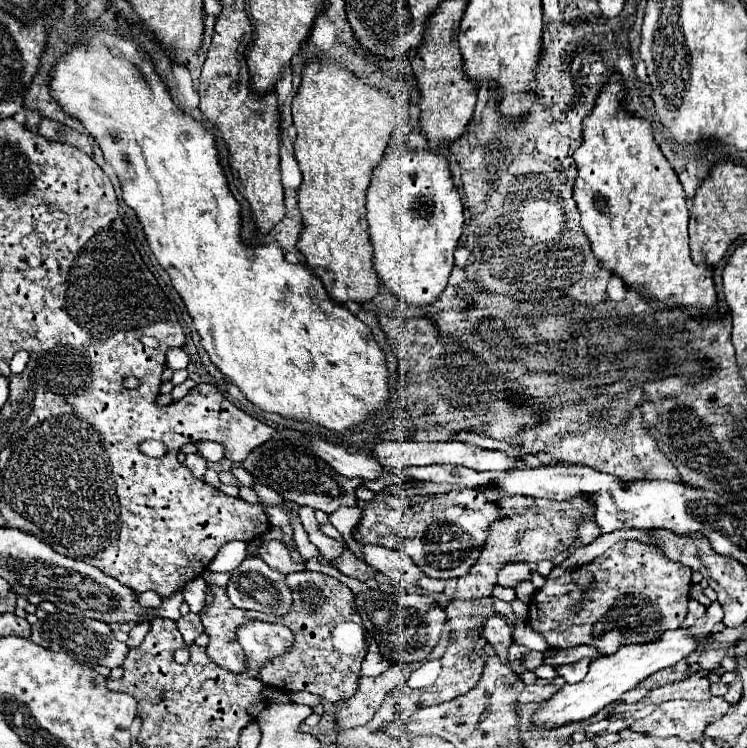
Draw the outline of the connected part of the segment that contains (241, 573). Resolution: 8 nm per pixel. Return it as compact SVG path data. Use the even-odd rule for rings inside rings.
M248 558L242 562L242 566L238 566L228 580L228 598L234 606L238 608L248 608L248 610L260 610L266 614L286 614L288 606L292 602L290 590L288 586L284 586L284 574L276 574L274 570L270 570L270 566L260 560L260 558Z

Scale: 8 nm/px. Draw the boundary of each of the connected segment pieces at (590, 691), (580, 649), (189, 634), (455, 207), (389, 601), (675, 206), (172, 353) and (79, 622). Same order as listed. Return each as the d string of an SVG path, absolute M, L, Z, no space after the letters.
M713 601L708 606L708 614L704 618L700 618L700 622L696 622L690 630L678 628L678 630L672 630L668 634L662 634L654 642L628 644L628 646L622 646L616 654L598 656L596 660L590 662L590 670L588 670L588 674L586 674L586 678L582 682L564 684L552 698L540 702L538 710L532 714L532 726L536 726L538 730L546 732L546 730L560 728L560 726L566 726L566 724L572 724L572 722L588 720L590 716L594 716L604 706L616 702L624 692L628 692L634 686L638 686L650 674L658 672L662 668L674 666L682 658L686 658L692 650L696 650L696 642L692 638L704 638L704 636L712 634L712 626L716 622L720 622L722 616L724 614L722 614L721 604L718 604L718 601Z
M576 646L576 648L568 648L568 650L552 650L552 658L546 658L546 660L550 660L550 666L560 666L560 664L578 662L584 656L596 658L598 652L592 646Z
M188 612L186 616L180 616L180 620L176 622L180 634L184 636L184 642L188 642L188 646L194 644L196 636L200 636L204 632L204 626L202 626L202 620L198 614L194 612Z
M394 142L390 146L390 154L386 154L382 158L380 166L376 166L370 188L368 188L368 204L366 204L368 214L366 214L366 218L368 218L368 236L370 236L370 244L372 244L372 266L378 274L378 280L382 282L382 286L388 288L390 292L398 294L408 306L430 306L432 302L436 302L438 296L444 292L448 278L450 278L450 272L454 268L454 250L458 248L458 240L460 240L462 230L464 230L464 208L462 208L462 200L460 200L450 176L452 174L448 170L448 162L442 156L436 156L434 152L428 152L428 150L416 150L414 152L414 150L408 150L400 142Z
M374 586L366 590L364 594L356 596L356 608L362 614L366 632L376 640L380 654L390 664L414 664L426 660L426 656L432 652L432 648L438 642L442 622L446 620L446 614L442 608L436 606L434 598L422 596L420 604L402 604L404 594L394 590L392 586Z
M612 78L612 82L608 86L604 86L604 90L600 92L600 98L596 100L596 106L594 106L592 114L588 114L588 118L584 118L584 142L582 142L582 146L574 154L576 166L578 166L578 178L574 182L574 200L576 200L578 210L582 214L580 226L582 226L584 234L588 236L592 252L594 252L596 260L600 262L600 266L604 266L608 272L620 276L622 282L628 288L632 288L632 290L642 288L642 298L646 298L646 300L658 300L658 302L666 304L668 308L670 306L682 306L682 308L688 308L688 310L712 308L712 306L716 306L716 290L714 290L712 270L708 266L694 264L692 258L690 258L690 248L688 248L688 204L686 204L686 196L684 196L682 184L680 184L676 172L672 170L672 166L668 164L668 160L664 158L664 154L660 152L658 144L654 142L650 122L642 120L642 118L634 118L626 110L620 110L620 98L622 96L624 96L624 88L620 86L620 78Z
M172 348L166 354L166 364L172 370L182 370L188 366L188 354L182 348Z
M58 612L58 614L46 616L44 620L38 620L38 624L32 626L30 640L52 652L66 652L66 654L70 654L70 658L76 658L76 662L82 662L92 668L98 664L102 664L106 668L122 666L122 662L128 654L128 646L114 638L112 628L108 624L92 620L92 618L84 618L80 614Z

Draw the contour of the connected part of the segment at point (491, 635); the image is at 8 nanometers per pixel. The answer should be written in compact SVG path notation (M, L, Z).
M496 614L490 616L484 626L482 626L482 636L486 638L486 642L492 644L492 648L496 650L496 654L500 658L508 658L508 646L512 642L512 630L508 626L508 622L504 620L504 616Z

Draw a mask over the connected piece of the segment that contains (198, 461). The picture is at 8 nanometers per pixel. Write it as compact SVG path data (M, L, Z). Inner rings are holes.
M188 454L184 464L192 470L192 474L194 474L196 478L202 478L204 472L206 472L206 460L204 460L200 454Z

